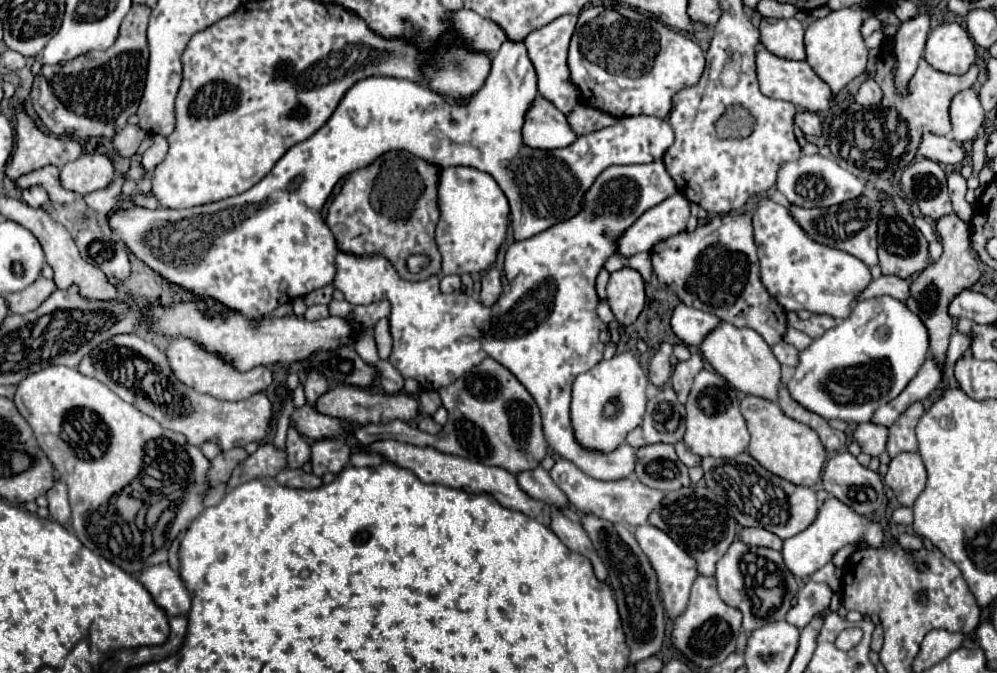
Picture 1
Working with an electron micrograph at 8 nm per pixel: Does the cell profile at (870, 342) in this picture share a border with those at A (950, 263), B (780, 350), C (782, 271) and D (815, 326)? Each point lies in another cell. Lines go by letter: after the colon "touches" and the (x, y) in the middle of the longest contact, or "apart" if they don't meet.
A: touches (922, 321)
B: touches (797, 361)
C: touches (849, 313)
D: touches (825, 331)

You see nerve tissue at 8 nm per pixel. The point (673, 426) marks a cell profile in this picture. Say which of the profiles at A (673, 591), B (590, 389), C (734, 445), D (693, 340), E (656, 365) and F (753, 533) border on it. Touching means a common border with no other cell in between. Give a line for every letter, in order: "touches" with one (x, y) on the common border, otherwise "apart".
A: apart
B: touches (640, 422)
C: touches (684, 422)
D: apart
E: touches (662, 386)
F: apart

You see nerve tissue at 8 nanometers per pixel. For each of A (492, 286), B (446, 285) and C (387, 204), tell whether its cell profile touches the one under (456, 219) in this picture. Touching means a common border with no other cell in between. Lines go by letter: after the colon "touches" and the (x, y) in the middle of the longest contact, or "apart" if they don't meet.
A: touches (487, 269)
B: touches (450, 274)
C: touches (437, 223)

